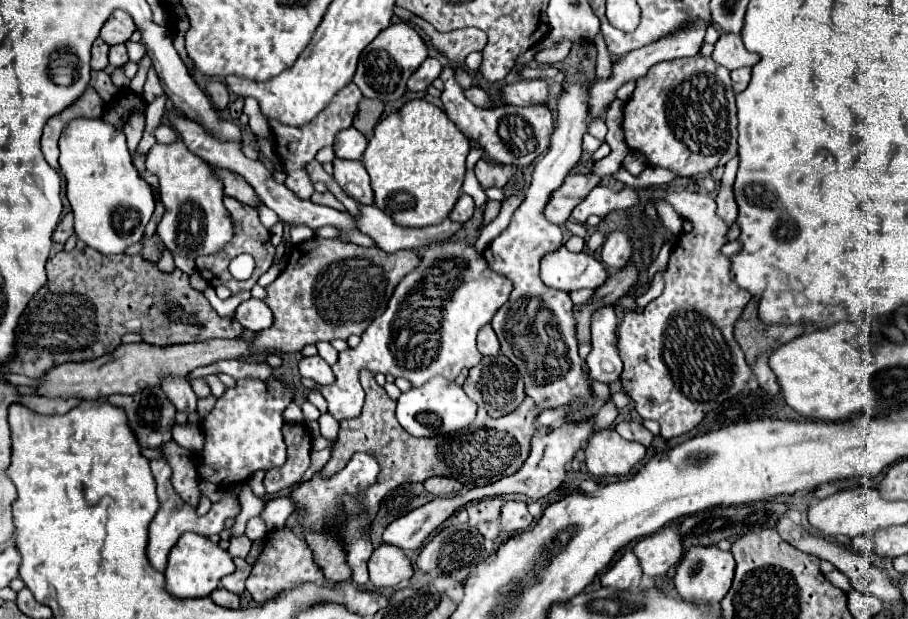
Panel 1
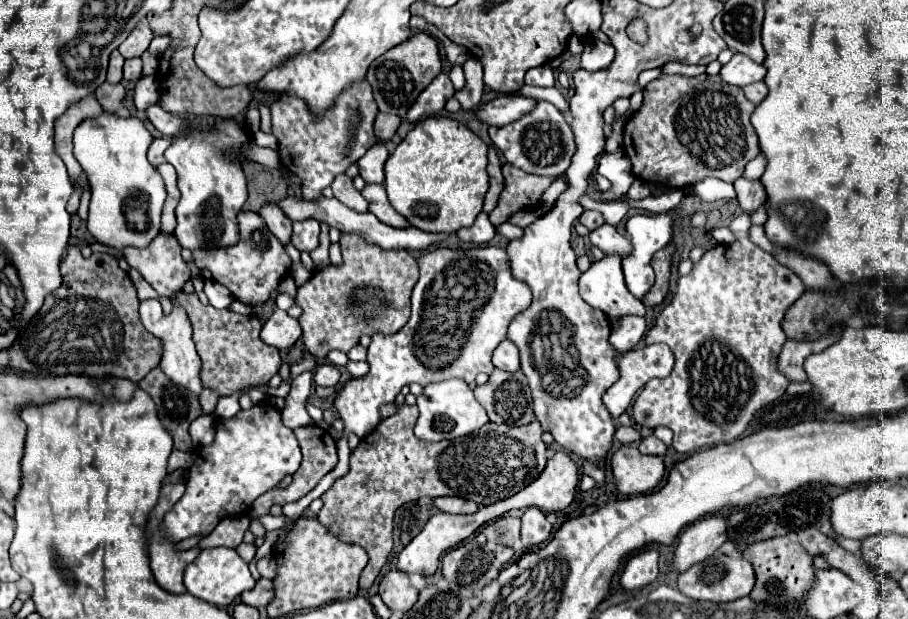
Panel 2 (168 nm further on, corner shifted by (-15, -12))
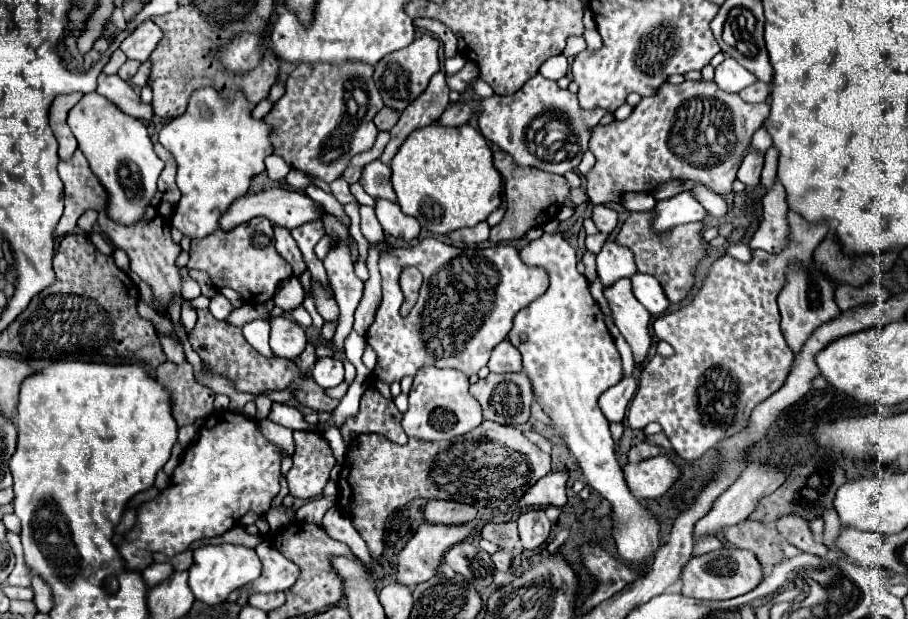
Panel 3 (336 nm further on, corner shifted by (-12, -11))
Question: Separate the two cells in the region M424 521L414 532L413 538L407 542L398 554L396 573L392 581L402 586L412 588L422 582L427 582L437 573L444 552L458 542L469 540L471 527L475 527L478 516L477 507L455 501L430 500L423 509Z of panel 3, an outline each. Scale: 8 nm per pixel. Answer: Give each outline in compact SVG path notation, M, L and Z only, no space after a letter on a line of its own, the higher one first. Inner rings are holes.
M430 500L423 509L424 522L429 524L459 527L475 522L477 507L455 501Z
M422 522L420 528L414 532L413 538L407 542L398 554L396 573L393 575L392 581L402 586L410 586L412 588L422 582L427 582L437 573L440 562L443 560L444 552L451 549L458 542L469 540L469 532L471 527L475 527L475 522L459 525L459 527L449 527L444 525L429 524Z

